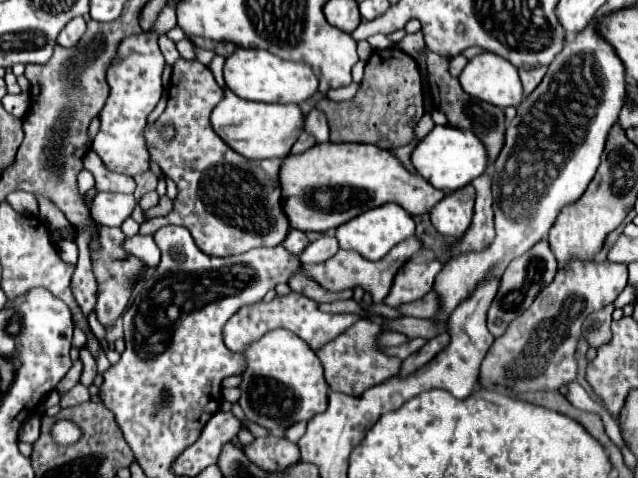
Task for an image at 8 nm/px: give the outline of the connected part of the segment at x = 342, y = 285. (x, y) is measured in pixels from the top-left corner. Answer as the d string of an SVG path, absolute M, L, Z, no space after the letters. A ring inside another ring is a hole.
M413 236L409 240L403 240L401 244L397 244L395 248L391 248L391 252L387 256L383 256L383 260L377 260L377 262L371 262L371 260L365 260L363 256L359 256L357 252L349 252L349 250L339 250L333 258L329 258L327 262L321 262L321 264L307 264L303 266L305 272L315 278L323 288L327 290L345 290L345 288L355 288L355 286L363 286L367 292L371 292L373 296L373 302L381 302L389 290L391 290L391 284L393 284L393 278L397 274L397 270L401 268L401 264L405 264L417 250L421 248L421 242Z

